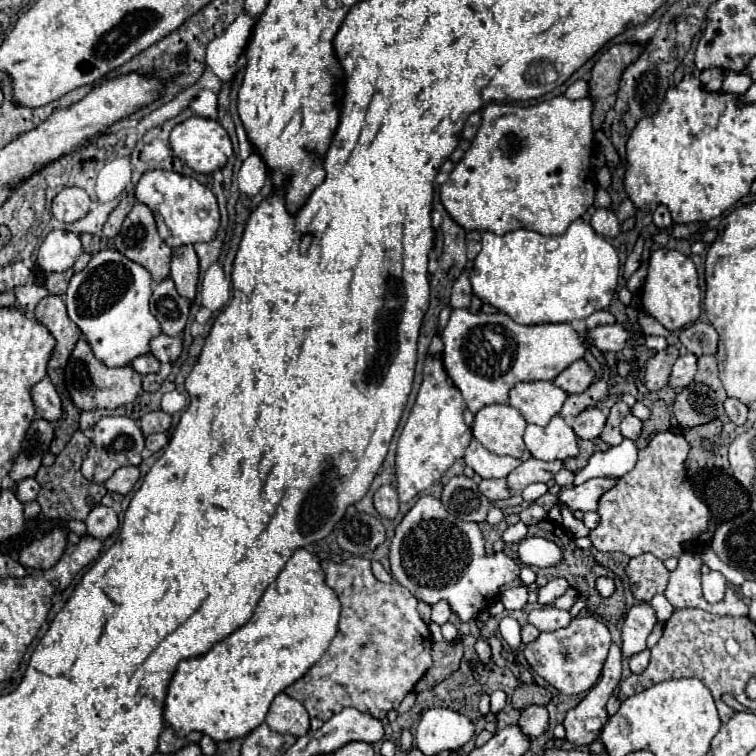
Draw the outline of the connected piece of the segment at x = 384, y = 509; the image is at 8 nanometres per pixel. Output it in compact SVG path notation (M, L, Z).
M380 486L374 492L374 506L382 518L396 518L398 514L398 494L394 486Z

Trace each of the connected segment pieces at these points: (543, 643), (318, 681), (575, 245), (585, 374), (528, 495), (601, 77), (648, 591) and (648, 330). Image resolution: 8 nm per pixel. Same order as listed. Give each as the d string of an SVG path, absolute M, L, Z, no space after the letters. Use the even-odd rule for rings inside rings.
M588 614L572 618L572 622L566 628L554 632L540 632L540 636L534 642L526 644L524 658L528 666L558 692L580 694L588 692L598 682L608 650L610 650L608 626L600 618Z
M348 556L342 562L320 560L320 564L326 576L326 584L336 592L342 604L338 634L334 636L324 656L306 672L306 676L286 688L286 694L302 702L310 718L320 718L324 722L330 720L334 714L338 714L346 706L354 706L360 712L368 712L374 718L382 720L386 718L390 710L396 710L400 706L404 696L410 690L414 690L416 682L432 666L432 656L430 656L432 634L428 630L428 624L424 624L422 618L418 616L418 610L416 610L418 600L398 582L386 584L376 580L370 570L368 558Z
M574 220L570 224L570 228L560 236L542 236L538 232L532 232L532 230L516 230L516 232L510 232L510 234L504 234L504 236L496 236L494 232L484 232L482 234L482 250L480 254L476 256L474 260L474 266L472 266L472 272L470 272L470 284L472 284L472 290L474 290L474 296L480 298L484 304L490 304L494 308L498 308L500 312L508 314L514 322L518 324L550 324L550 322L574 322L574 320L584 320L588 318L592 312L596 310L606 310L616 294L616 286L618 286L618 274L620 274L620 262L618 262L618 254L614 250L614 246L610 242L606 242L602 236L598 236L590 224L586 224L584 220Z
M578 360L574 364L570 364L556 380L554 384L560 386L562 390L566 390L568 394L580 394L586 392L588 386L594 382L594 370L586 364L586 360Z
M530 484L524 492L522 492L522 498L526 502L536 502L540 496L544 496L548 492L548 486L546 484Z
M614 44L610 46L594 64L588 86L590 100L594 102L592 112L592 128L600 130L606 112L614 106L616 90L624 68L628 68L642 52L638 44Z
M640 554L628 562L626 574L630 578L630 590L640 602L650 602L654 594L662 594L668 584L670 572L652 554Z
M644 310L638 312L638 324L640 324L640 328L642 328L642 332L644 332L646 336L664 336L664 338L666 338L666 336L670 334L658 320L648 318L648 314L646 314Z

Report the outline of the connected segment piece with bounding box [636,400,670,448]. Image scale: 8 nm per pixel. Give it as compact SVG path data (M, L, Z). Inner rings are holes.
M654 400L652 402L652 416L648 422L644 422L644 428L642 428L642 434L638 436L636 440L636 446L638 448L644 448L648 446L648 442L658 434L658 432L664 432L670 428L670 414L668 414L668 408L664 404L664 400Z

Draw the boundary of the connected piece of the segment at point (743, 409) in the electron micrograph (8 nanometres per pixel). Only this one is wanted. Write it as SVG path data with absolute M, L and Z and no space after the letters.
M726 398L724 410L726 410L726 416L728 416L736 426L744 426L744 424L746 424L748 406L742 404L740 400L736 400L736 398Z

